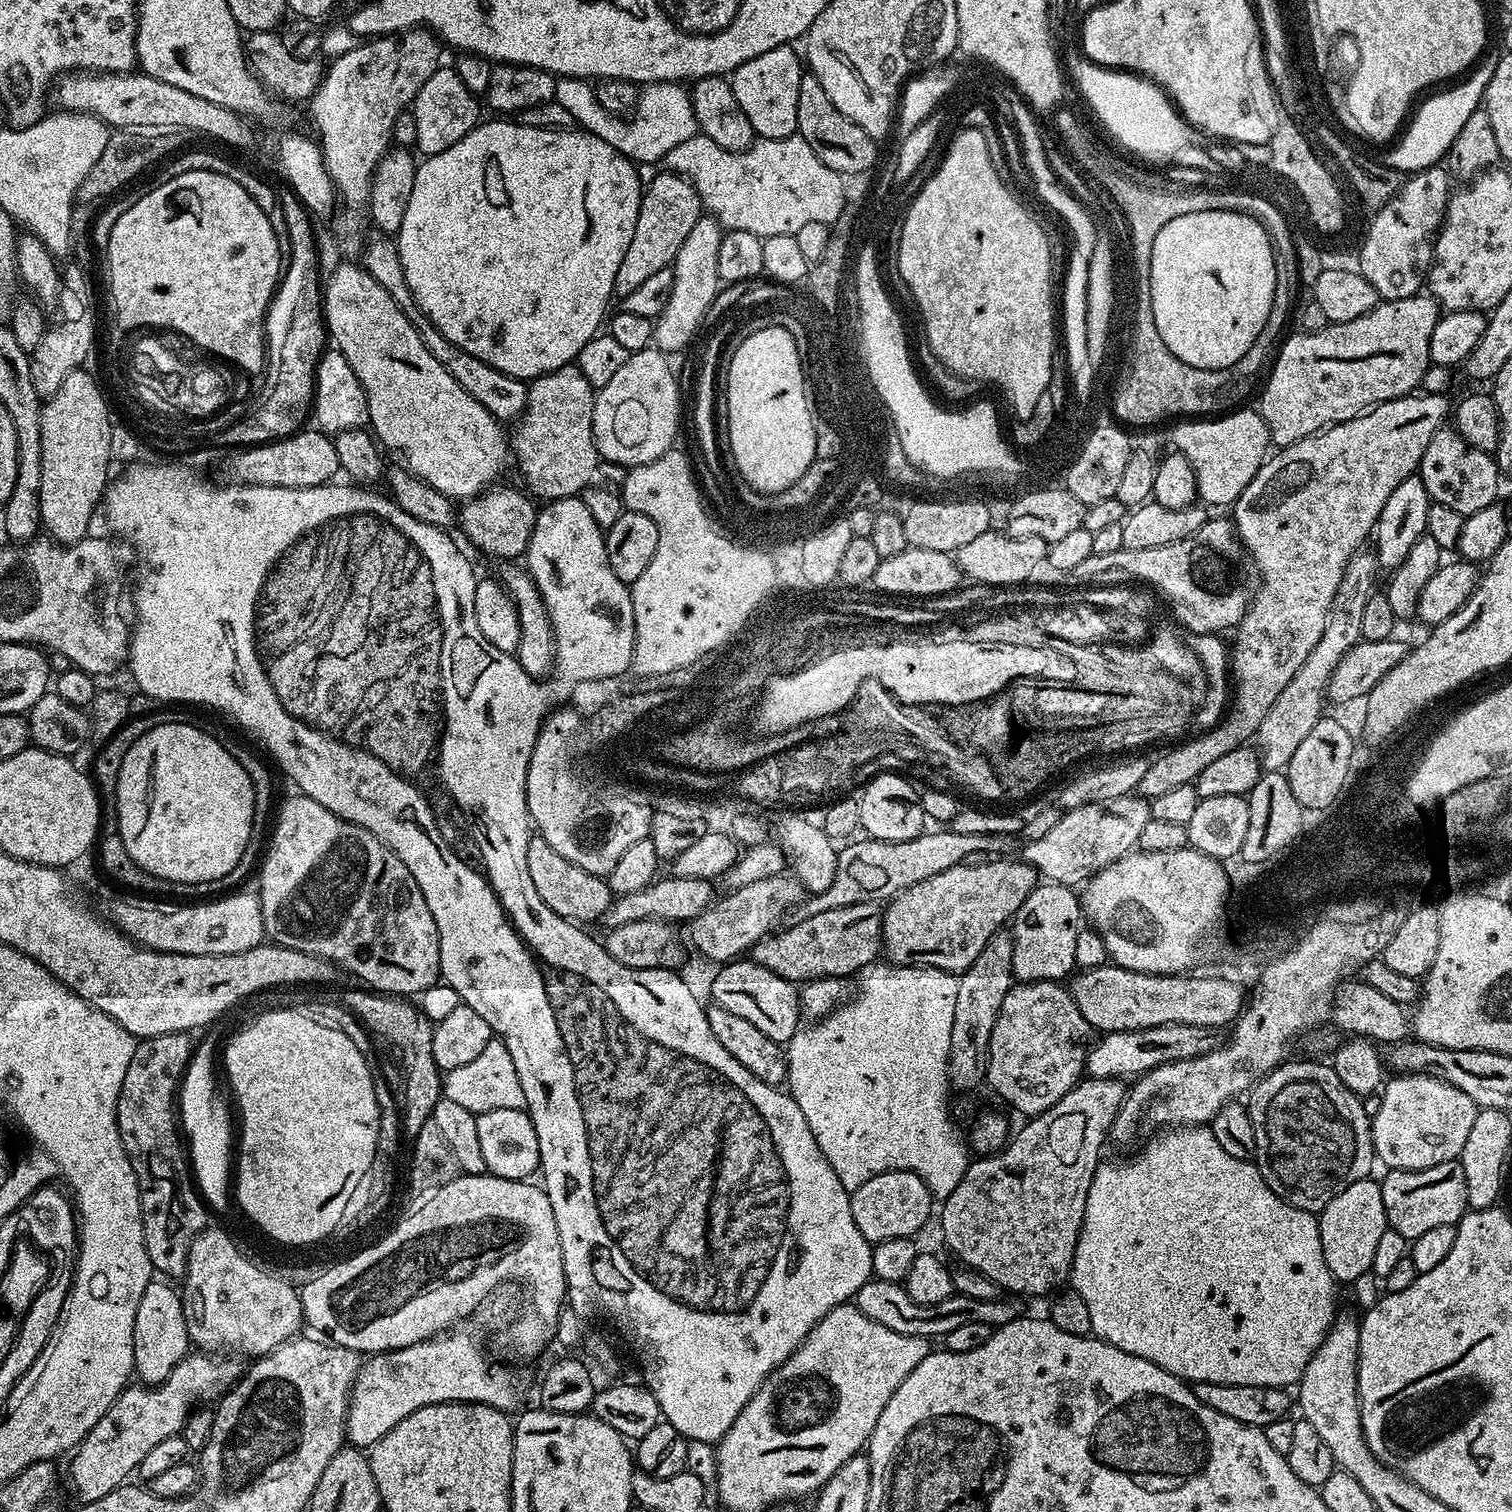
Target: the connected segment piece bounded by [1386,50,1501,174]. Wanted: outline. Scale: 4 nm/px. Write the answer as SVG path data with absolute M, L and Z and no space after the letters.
M1485 51L1475 67L1463 79L1456 82L1461 82L1461 84L1453 83L1448 86L1453 86L1453 88L1445 87L1440 90L1445 90L1445 92L1440 92L1437 96L1430 97L1429 100L1421 99L1419 101L1419 104L1421 103L1420 109L1418 109L1419 104L1415 109L1415 112L1417 111L1416 117L1414 117L1414 112L1411 119L1407 121L1402 135L1391 145L1393 148L1389 150L1388 157L1386 157L1388 167L1396 168L1405 174L1411 174L1421 172L1423 168L1439 165L1447 157L1454 138L1458 138L1458 130L1462 130L1463 124L1470 119L1470 114L1474 114L1474 110L1481 107L1484 91L1490 82L1490 78L1494 78L1494 70L1498 66L1500 58L1501 53L1499 51Z

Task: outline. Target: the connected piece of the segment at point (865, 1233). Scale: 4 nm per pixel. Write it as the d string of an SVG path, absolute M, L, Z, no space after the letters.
M887 1172L878 1174L878 1178L870 1178L858 1190L851 1193L854 1222L858 1222L858 1230L862 1230L862 1238L875 1246L878 1242L886 1242L890 1238L915 1237L916 1231L934 1216L934 1197L931 1190L913 1172Z

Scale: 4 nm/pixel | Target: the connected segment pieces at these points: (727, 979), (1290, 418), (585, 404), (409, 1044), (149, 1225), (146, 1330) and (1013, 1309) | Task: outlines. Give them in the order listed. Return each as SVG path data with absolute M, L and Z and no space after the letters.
M737 958L717 968L720 969L712 980L711 1003L751 1022L756 1029L762 1030L762 1034L766 1034L766 1038L781 1046L787 1045L794 1034L800 1031L800 994L793 981L774 974L774 970L766 970L766 966L758 966L750 958Z
M1417 294L1410 298L1378 302L1369 312L1350 322L1328 322L1317 332L1288 336L1279 345L1270 364L1272 373L1260 392L1258 411L1268 427L1269 441L1277 449L1285 448L1333 424L1362 416L1369 408L1375 408L1382 402L1413 395L1420 388L1422 374L1426 374L1428 369L1430 334L1434 334L1434 326L1441 315L1442 309L1431 294Z
M575 363L564 368L554 370L550 374L540 376L528 384L528 401L520 419L515 421L510 432L510 452L514 457L514 464L520 467L524 480L528 483L527 491L533 497L541 496L541 501L551 502L561 500L567 496L580 496L583 488L590 482L592 474L598 463L595 448L594 430L594 390L590 382L577 368Z
M375 990L360 991L364 992L346 993L343 1003L372 1037L374 1060L380 1063L378 1071L394 1094L403 1135L415 1138L424 1123L432 1119L434 1106L442 1098L442 1073L434 1062L433 1021L428 1020L411 999Z
M175 1032L141 1039L137 1043L134 1058L130 1058L130 1070L126 1070L126 1078L122 1082L116 1107L116 1125L120 1127L120 1137L126 1154L134 1166L134 1174L138 1178L140 1187L146 1254L153 1269L161 1277L171 1278L176 1282L183 1281L188 1272L188 1255L194 1238L199 1232L203 1232L209 1223L208 1216L204 1213L206 1204L194 1183L190 1160L182 1143L181 1129L178 1127L178 1093L184 1072L188 1068L188 1063L192 1061L194 1051L192 1038L187 1032Z
M153 1278L142 1294L142 1302L138 1302L138 1314L134 1318L134 1372L148 1386L161 1384L190 1352L184 1302L181 1293L171 1286L167 1279Z
M875 1278L868 1280L855 1294L854 1303L866 1318L878 1322L890 1330L898 1330L898 1334L907 1336L927 1336L942 1338L955 1330L957 1326L966 1326L966 1322L982 1322L989 1326L999 1326L1017 1319L1021 1315L1021 1301L1016 1298L997 1298L994 1300L975 1300L959 1294L946 1298L946 1302L937 1304L919 1304L910 1298L903 1283L895 1284Z

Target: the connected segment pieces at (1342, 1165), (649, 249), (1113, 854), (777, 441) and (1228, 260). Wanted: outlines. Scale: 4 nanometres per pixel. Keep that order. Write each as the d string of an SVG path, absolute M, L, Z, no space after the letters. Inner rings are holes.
M1294 1060L1263 1076L1247 1093L1246 1107L1254 1126L1256 1143L1254 1163L1274 1194L1278 1194L1287 1204L1318 1214L1328 1205L1330 1198L1338 1198L1346 1186L1354 1186L1354 1182L1367 1180L1373 1175L1372 1122L1363 1110L1361 1097L1342 1086L1342 1078L1338 1078L1331 1063Z
M667 170L654 177L640 197L638 226L634 226L634 238L630 238L630 246L622 257L622 266L618 266L618 274L614 278L615 295L623 298L626 294L631 294L657 270L669 267L701 215L699 194L687 177Z
M1139 794L1123 796L1122 798L1110 798L1101 804L1087 804L1077 808L1069 808L1046 835L1037 840L1029 840L1023 845L1023 848L1025 848L1022 859L1024 863L1031 864L1045 881L1054 884L1080 886L1091 880L1096 873L1106 866L1113 864L1115 860L1121 860L1133 851L1140 843L1142 830L1146 827L1146 822L1151 820L1151 803Z
M784 328L758 330L735 351L728 375L728 429L736 472L747 487L759 493L781 493L794 486L816 458L816 434L809 393L805 389L806 368L801 364L794 338Z
M1211 210L1184 214L1164 228L1150 257L1152 283L1156 290L1150 298L1154 306L1154 326L1158 326L1158 334L1162 334L1162 342L1170 346L1174 358L1182 358L1182 362L1206 370L1231 368L1254 344L1261 333L1260 324L1264 324L1264 316L1268 316L1268 300L1272 300L1272 256L1266 254L1268 240L1264 240L1264 232L1254 233L1254 246L1256 288L1236 288L1232 292L1232 264L1244 264L1248 256L1244 252L1232 252L1232 236L1222 225L1216 224L1216 216ZM1231 292L1232 300L1224 300Z

